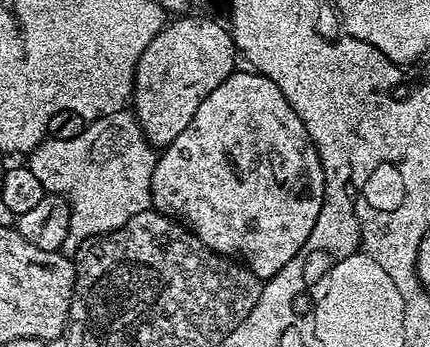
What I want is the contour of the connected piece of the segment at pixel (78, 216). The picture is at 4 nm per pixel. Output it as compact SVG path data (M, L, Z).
M125 110L85 123L78 138L44 139L33 152L27 153L26 167L34 174L34 178L38 178L38 182L42 182L45 193L63 194L69 205L74 206L74 230L69 231L64 243L64 248L70 250L93 236L126 226L134 214L142 214L152 208L152 179L157 155L157 149L142 134L135 115Z

